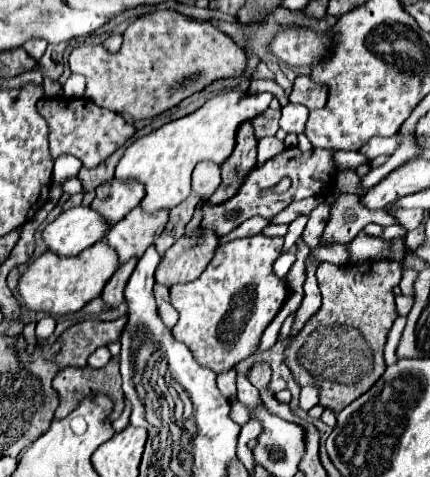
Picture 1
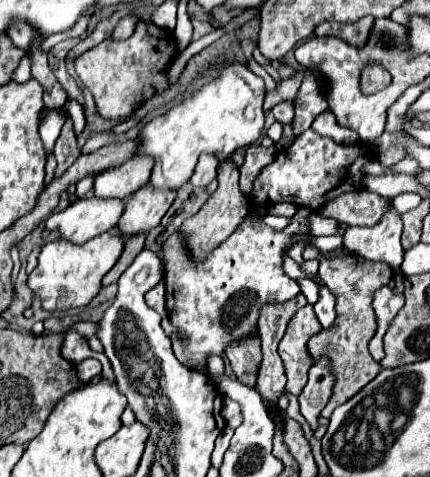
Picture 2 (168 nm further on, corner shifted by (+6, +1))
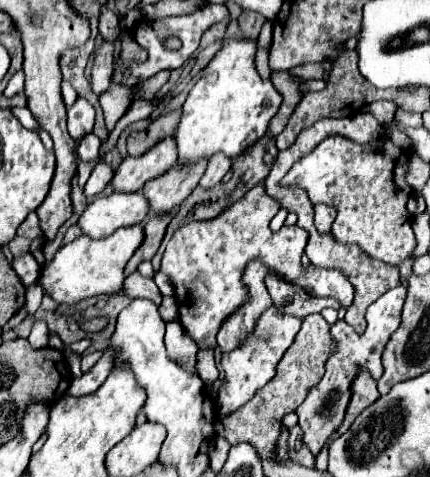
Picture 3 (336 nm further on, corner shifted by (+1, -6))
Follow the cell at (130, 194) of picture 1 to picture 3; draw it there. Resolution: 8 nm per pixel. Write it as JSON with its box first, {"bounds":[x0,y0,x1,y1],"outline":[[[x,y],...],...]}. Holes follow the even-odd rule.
{"bounds":[111,136,177,192],"outline":[[[171,136],[155,144],[139,158],[127,156],[111,178],[111,186],[117,192],[137,192],[145,182],[161,176],[177,164],[177,150]]]}

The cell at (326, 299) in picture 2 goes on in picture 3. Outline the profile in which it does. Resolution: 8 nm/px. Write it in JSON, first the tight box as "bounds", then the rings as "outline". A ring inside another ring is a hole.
{"bounds":[295,286,407,454],"outline":[[[397,286],[387,290],[381,298],[377,298],[369,310],[367,310],[367,332],[361,336],[357,334],[345,320],[337,320],[331,324],[331,336],[335,340],[335,352],[331,352],[327,364],[325,364],[325,376],[323,380],[307,394],[305,402],[295,410],[301,420],[303,430],[303,442],[309,446],[313,454],[319,454],[327,438],[337,430],[337,426],[343,422],[345,408],[351,398],[351,382],[357,374],[357,366],[367,368],[373,378],[381,378],[383,364],[381,364],[381,352],[389,340],[389,336],[401,324],[401,313],[407,296],[405,286]]]}

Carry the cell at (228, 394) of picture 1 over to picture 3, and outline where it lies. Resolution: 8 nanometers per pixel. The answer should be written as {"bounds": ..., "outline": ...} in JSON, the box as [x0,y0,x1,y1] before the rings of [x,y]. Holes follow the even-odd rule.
{"bounds":[197,350,219,382],"outline":[[[199,350],[199,362],[197,362],[197,370],[199,376],[207,382],[211,382],[211,378],[219,378],[219,368],[215,364],[213,358],[213,350]]]}

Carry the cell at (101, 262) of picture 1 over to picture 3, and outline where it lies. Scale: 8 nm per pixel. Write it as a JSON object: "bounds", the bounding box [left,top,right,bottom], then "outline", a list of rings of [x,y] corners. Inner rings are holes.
{"bounds":[39,224,143,306],"outline":[[[139,224],[119,228],[117,232],[101,240],[79,236],[75,242],[65,244],[63,248],[57,250],[55,258],[41,270],[39,284],[57,304],[63,306],[77,306],[93,296],[115,294],[123,288],[125,264],[139,248],[141,240],[143,240],[143,228]]]}

